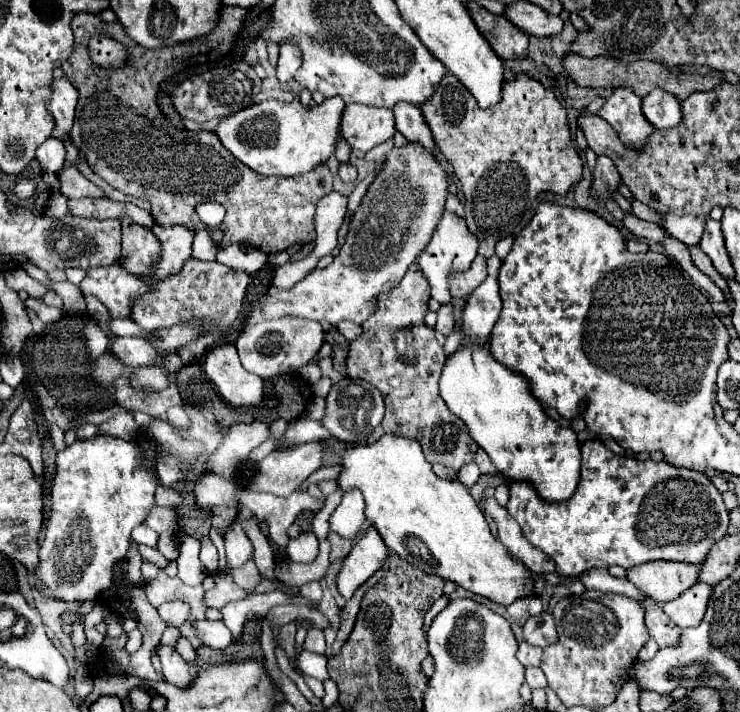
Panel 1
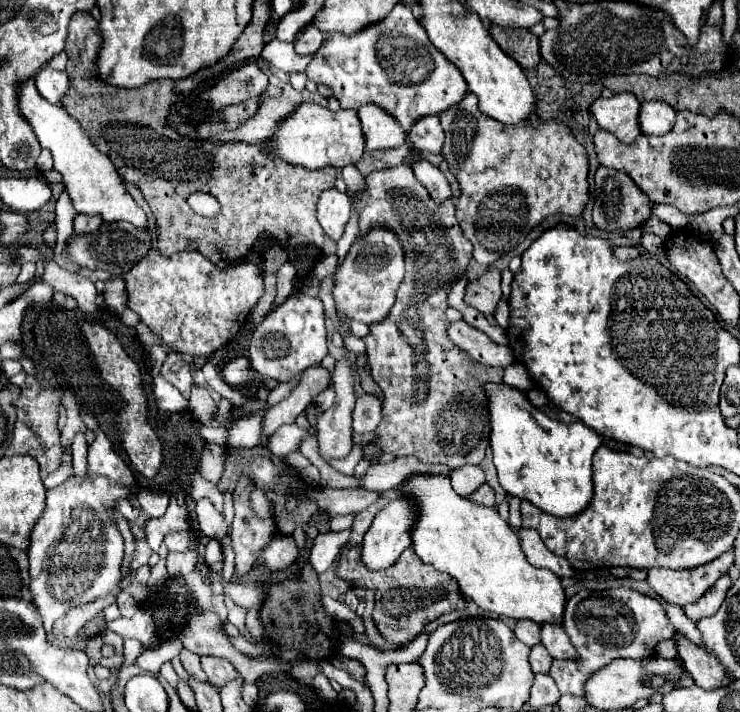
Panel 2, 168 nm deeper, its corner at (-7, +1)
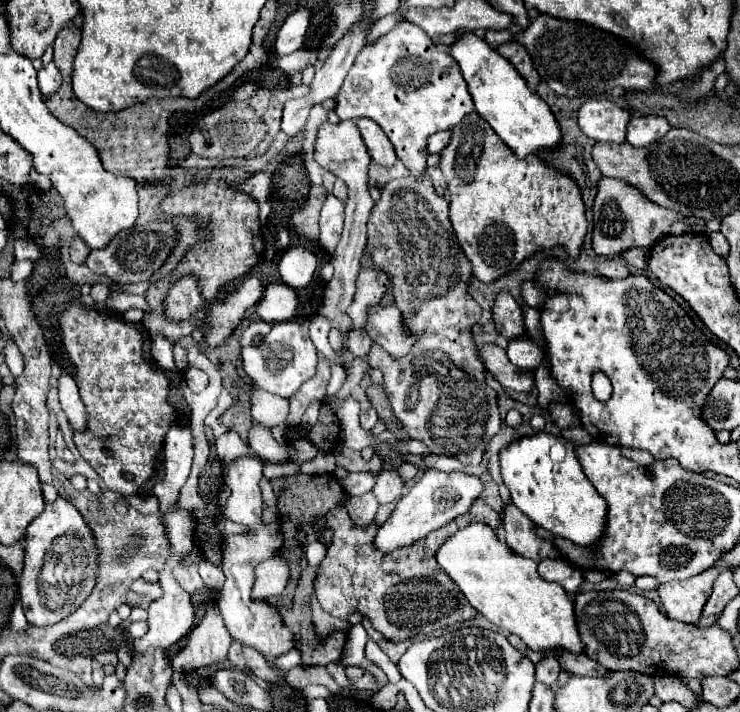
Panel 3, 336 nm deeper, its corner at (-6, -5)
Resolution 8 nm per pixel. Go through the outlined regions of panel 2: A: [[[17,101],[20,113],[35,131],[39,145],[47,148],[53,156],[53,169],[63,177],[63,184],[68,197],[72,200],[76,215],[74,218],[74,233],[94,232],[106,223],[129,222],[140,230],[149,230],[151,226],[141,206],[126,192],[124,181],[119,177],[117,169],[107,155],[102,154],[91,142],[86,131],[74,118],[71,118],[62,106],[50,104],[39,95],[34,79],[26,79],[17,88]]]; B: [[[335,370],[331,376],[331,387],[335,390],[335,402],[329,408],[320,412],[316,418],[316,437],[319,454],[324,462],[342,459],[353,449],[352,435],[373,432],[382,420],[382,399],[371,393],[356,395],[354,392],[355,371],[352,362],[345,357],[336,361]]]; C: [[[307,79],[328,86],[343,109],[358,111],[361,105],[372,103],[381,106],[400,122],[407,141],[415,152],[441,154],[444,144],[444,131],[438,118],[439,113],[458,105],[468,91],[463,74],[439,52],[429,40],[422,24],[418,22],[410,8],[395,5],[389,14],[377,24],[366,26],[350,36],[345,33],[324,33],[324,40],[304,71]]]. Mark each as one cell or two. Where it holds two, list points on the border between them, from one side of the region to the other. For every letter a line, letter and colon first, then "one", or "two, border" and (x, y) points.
A: two, border (76, 213), (95, 214), (105, 223)
B: two, border (356, 395), (351, 413), (351, 427), (354, 432)
C: two, border (437, 115), (429, 114), (418, 117), (409, 126), (408, 133)

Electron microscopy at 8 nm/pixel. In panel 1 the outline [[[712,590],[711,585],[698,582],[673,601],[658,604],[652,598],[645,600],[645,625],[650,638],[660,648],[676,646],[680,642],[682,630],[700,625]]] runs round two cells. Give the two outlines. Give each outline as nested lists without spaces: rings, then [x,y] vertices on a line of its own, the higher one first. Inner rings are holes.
[[[696,583],[673,601],[661,604],[662,610],[680,630],[698,627],[707,611],[713,587],[707,583]]]
[[[648,598],[643,602],[643,607],[645,625],[648,628],[650,638],[656,641],[660,648],[676,646],[680,642],[682,630],[665,615],[661,604]]]

